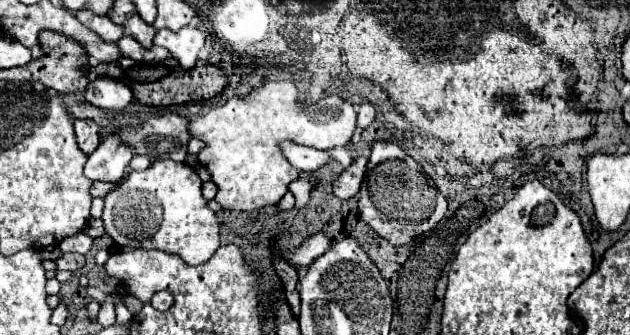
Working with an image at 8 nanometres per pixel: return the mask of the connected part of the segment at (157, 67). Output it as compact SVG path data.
M120 58L116 62L90 68L86 74L90 76L90 80L98 76L110 76L114 80L126 82L132 88L134 98L138 98L146 106L170 106L170 104L184 104L184 102L198 102L198 100L204 102L208 98L218 96L228 86L226 74L218 66L200 62L190 70L180 70L180 64L172 58L168 62L134 62L130 58Z

